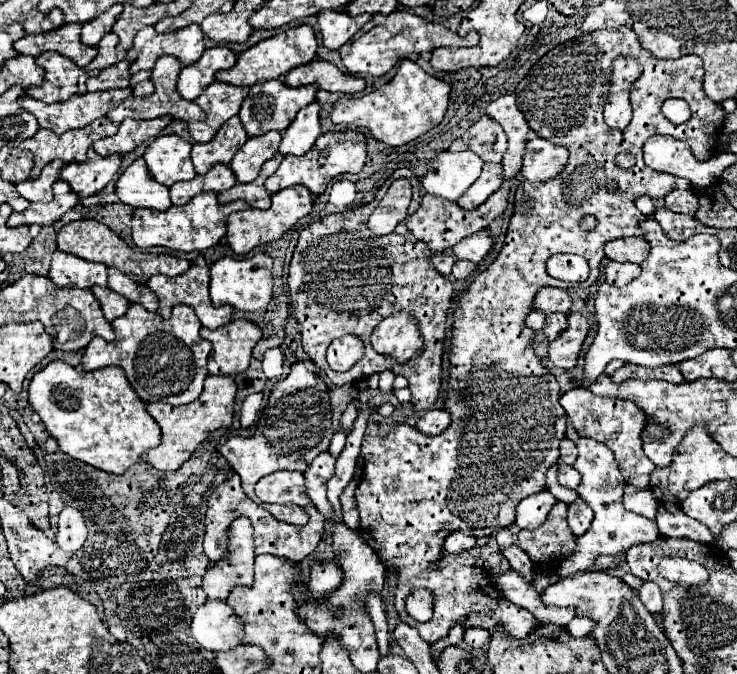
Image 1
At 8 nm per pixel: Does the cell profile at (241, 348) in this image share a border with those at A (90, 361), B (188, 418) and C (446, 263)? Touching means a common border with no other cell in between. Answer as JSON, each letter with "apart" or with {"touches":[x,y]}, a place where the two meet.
{"A":{"touches":[209,352]},"B":{"touches":[221,375]},"C":"apart"}

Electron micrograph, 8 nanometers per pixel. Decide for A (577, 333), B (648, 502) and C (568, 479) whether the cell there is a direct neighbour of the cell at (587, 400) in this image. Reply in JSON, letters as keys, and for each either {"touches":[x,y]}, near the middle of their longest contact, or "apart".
{"A":"apart","B":{"touches":[634,486]},"C":"apart"}

